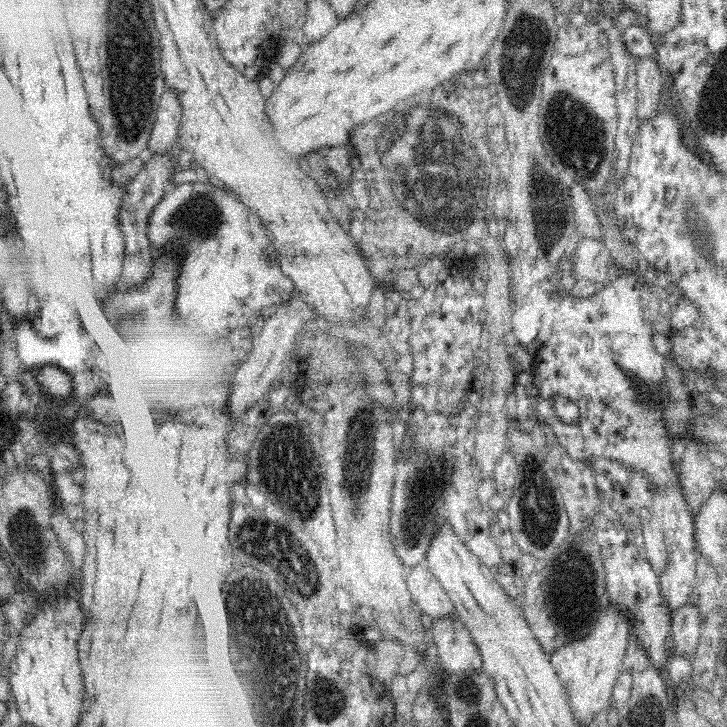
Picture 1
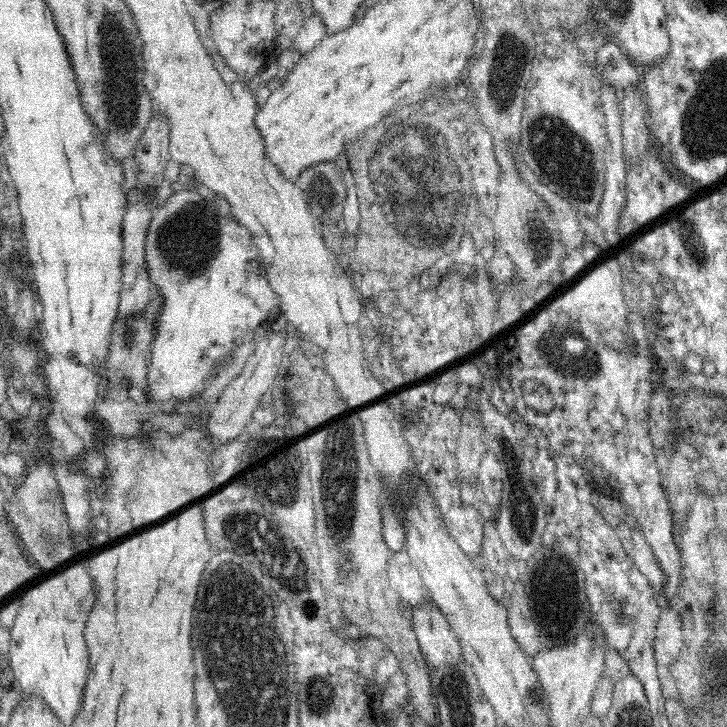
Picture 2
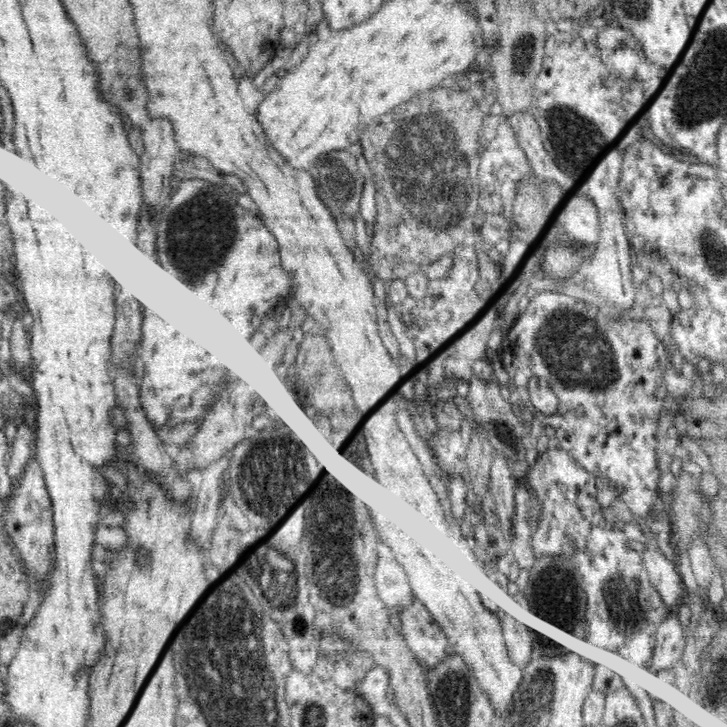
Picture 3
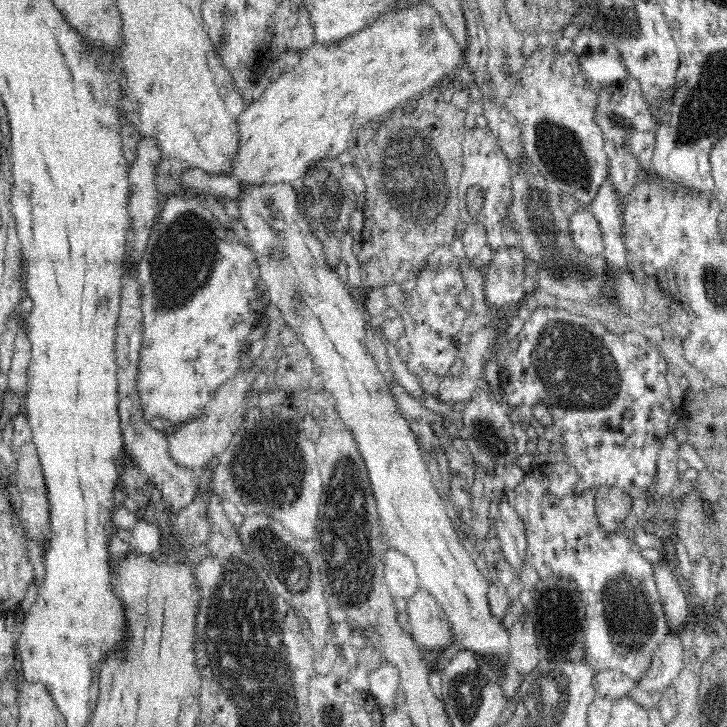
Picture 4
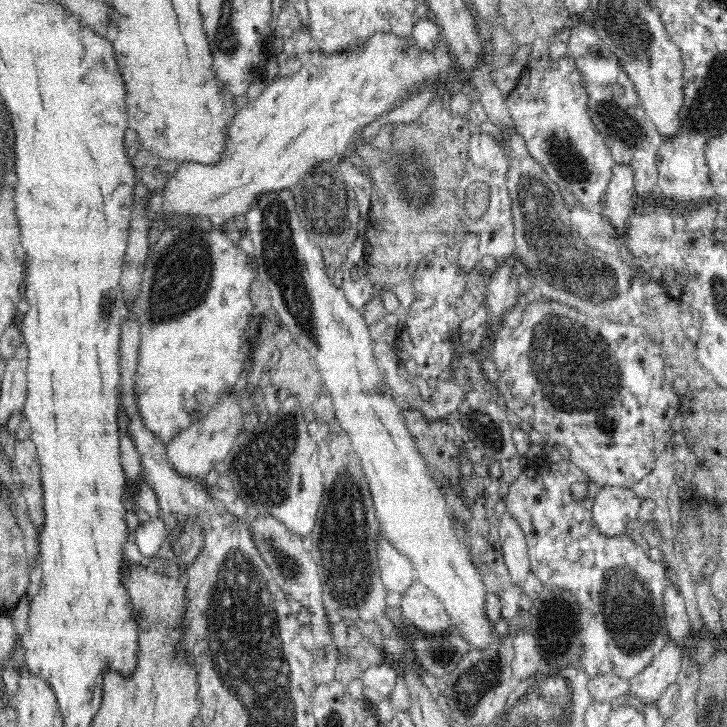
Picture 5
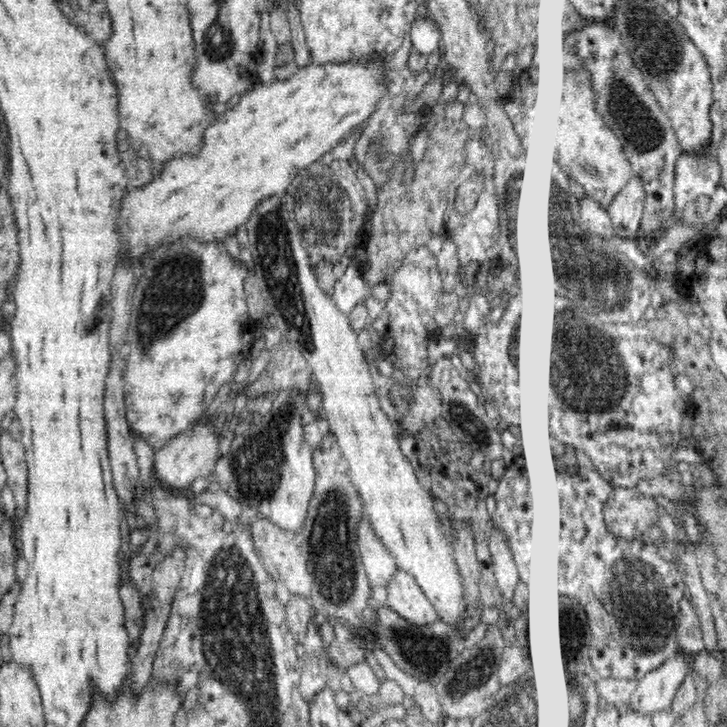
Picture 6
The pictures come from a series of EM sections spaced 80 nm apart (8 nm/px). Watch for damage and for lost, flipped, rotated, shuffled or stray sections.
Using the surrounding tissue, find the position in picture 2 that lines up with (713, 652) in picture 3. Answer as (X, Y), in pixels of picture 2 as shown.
(711, 658)

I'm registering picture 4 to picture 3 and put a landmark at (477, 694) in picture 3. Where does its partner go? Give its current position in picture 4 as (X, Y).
(484, 696)

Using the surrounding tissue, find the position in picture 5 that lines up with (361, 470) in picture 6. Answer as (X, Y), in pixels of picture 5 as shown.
(372, 471)

